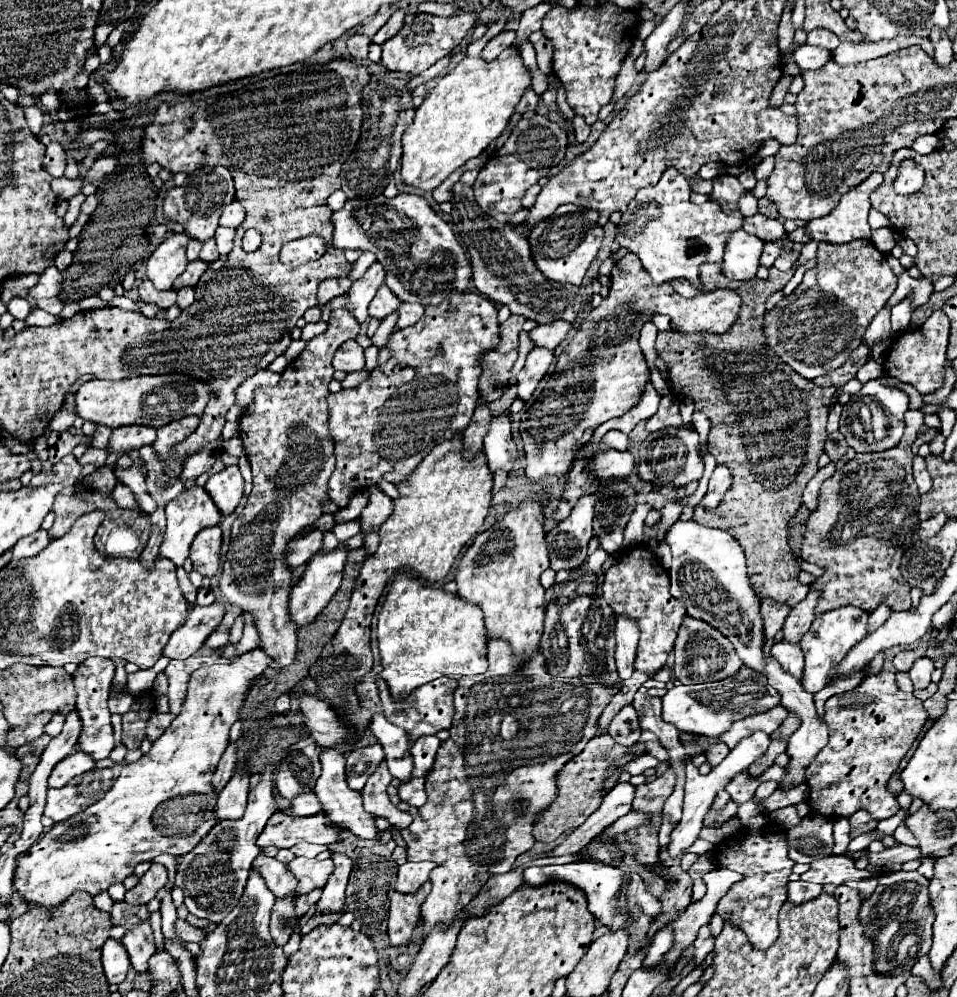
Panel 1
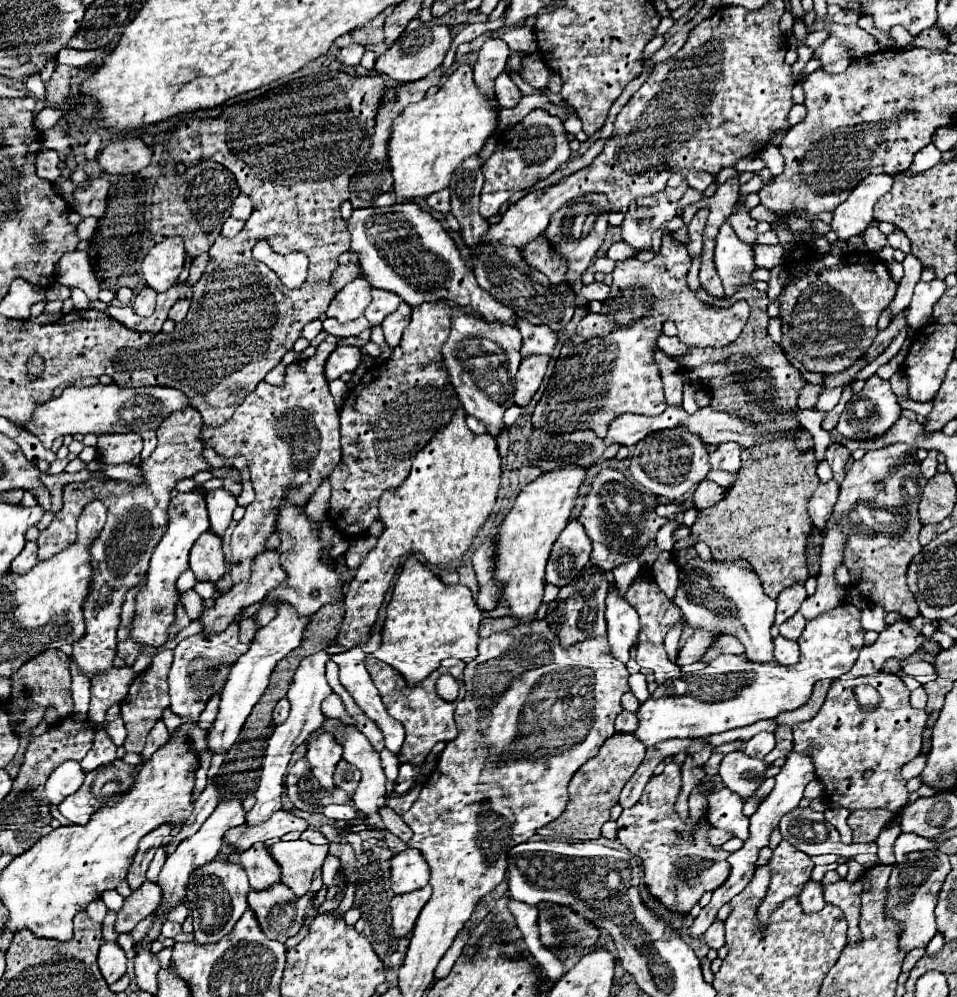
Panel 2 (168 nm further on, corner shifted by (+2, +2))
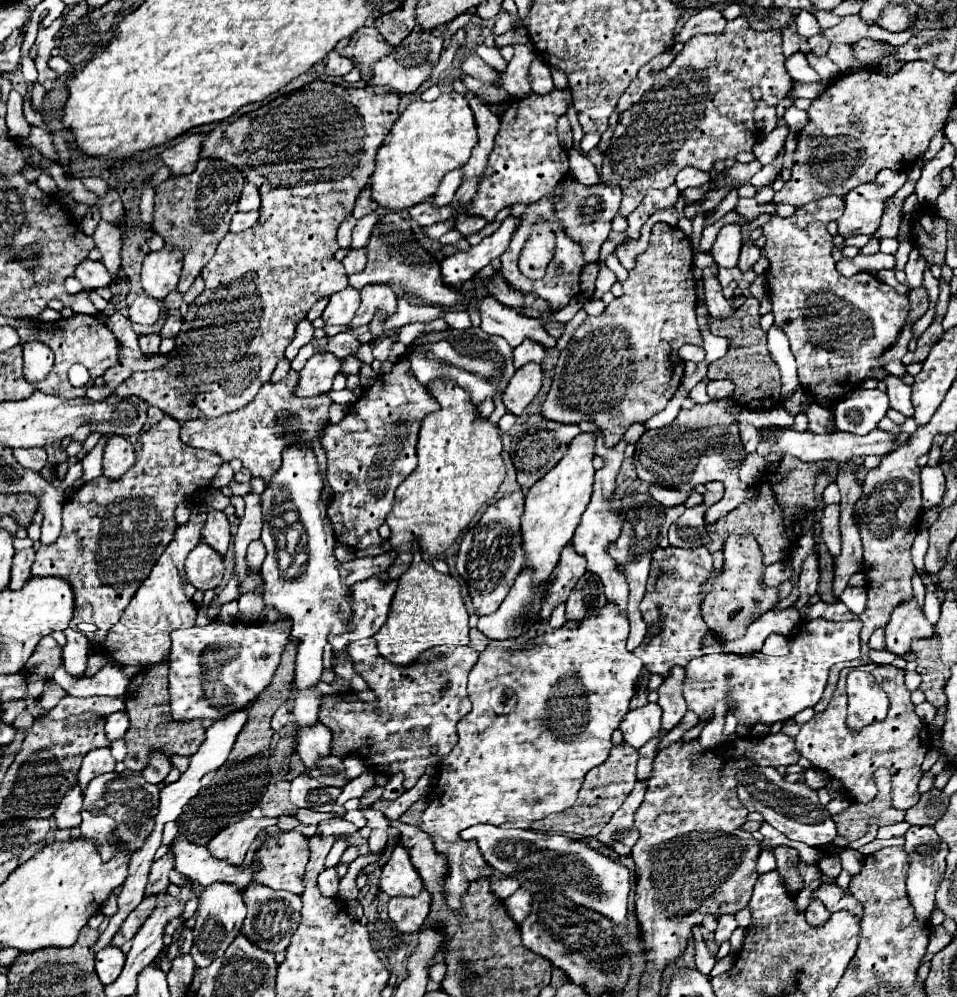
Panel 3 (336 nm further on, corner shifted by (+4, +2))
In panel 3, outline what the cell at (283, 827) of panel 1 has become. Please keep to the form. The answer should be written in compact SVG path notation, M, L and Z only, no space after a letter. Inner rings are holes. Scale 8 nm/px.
M247 817L241 819L229 827L225 827L221 833L217 833L217 837L213 837L207 845L209 853L217 859L225 859L231 865L241 865L247 849L251 847L251 843L255 841L257 833L269 825L275 825L277 819L275 817Z

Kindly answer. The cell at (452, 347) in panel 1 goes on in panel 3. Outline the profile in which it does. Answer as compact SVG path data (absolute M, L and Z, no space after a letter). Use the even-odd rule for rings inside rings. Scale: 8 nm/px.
M405 357L393 367L389 375L381 375L371 389L363 391L363 397L349 407L349 413L341 423L325 427L325 433L321 435L321 445L327 453L327 481L333 487L333 501L327 509L327 515L333 523L337 543L347 545L351 549L365 549L383 543L377 529L385 523L391 511L395 489L417 467L415 443L417 443L419 425L425 415L437 409L439 409L437 401L425 391L421 383L415 381L415 377L409 375L409 357Z

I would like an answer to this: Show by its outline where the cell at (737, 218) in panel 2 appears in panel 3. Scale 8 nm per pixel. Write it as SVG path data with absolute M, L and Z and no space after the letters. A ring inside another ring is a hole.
M747 241L747 243L743 243L743 249L741 249L741 259L739 259L739 269L741 271L749 271L749 269L753 269L753 265L759 261L759 247L755 247L753 245L753 241Z

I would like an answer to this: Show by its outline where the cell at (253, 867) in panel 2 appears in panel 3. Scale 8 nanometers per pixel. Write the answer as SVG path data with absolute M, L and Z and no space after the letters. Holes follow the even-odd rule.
M175 837L169 849L175 855L175 869L197 885L233 883L239 889L245 889L253 881L253 873L255 873L253 865L243 869L229 865L227 861L213 859L207 847L193 845L185 837Z

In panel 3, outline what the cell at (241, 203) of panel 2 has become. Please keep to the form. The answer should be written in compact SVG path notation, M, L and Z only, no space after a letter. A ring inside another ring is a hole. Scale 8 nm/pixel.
M247 183L243 187L243 195L241 195L241 201L239 201L239 211L253 211L253 209L259 209L261 205L261 197L259 197L259 189L251 183Z

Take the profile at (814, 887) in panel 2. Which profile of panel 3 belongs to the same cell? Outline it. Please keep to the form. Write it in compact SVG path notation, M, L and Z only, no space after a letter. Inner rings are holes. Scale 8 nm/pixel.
M811 901L807 913L805 913L805 919L809 921L809 925L817 927L817 925L825 925L825 921L829 921L831 913L825 909L825 905L821 901Z

